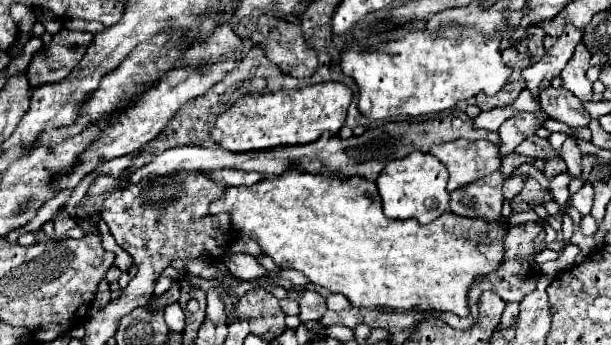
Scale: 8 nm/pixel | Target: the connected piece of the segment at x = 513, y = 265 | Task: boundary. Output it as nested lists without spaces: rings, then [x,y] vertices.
[[[523,223],[523,225],[515,225],[509,229],[507,237],[505,237],[505,259],[503,259],[503,265],[499,267],[499,271],[487,275],[481,283],[475,283],[469,291],[469,307],[471,307],[471,315],[461,319],[457,315],[451,315],[451,313],[439,313],[439,319],[445,321],[447,325],[451,325],[453,329],[467,329],[471,325],[475,325],[477,317],[479,317],[479,299],[481,299],[481,293],[483,291],[493,291],[497,293],[503,301],[521,301],[527,293],[531,293],[535,289],[535,283],[541,275],[541,267],[537,265],[535,261],[535,249],[533,249],[533,241],[535,237],[543,231],[543,225],[541,223]]]

